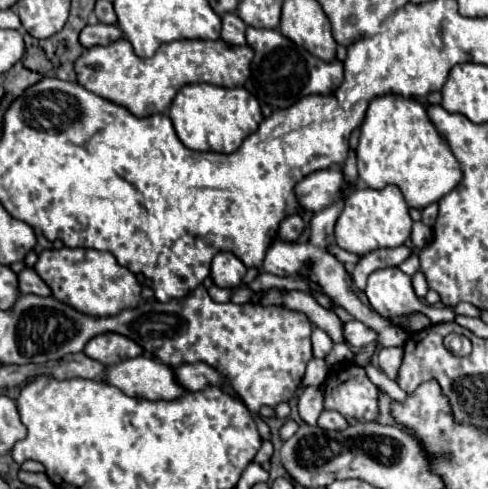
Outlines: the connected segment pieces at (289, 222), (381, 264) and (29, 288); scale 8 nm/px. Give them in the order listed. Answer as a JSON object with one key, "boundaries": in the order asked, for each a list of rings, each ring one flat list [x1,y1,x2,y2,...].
{"boundaries":[[[291,214,291,216,281,220,281,224,279,224,279,238,285,240,285,242,293,242,293,240,297,240,301,236,303,228,305,228,305,224,303,224,301,214]],[[397,246,397,248,381,248,381,250,373,250,365,256,361,256,361,262,355,266,353,270,353,282,355,288,359,292,365,292,365,284,367,284,367,276,379,268,387,268,387,266,399,266,403,260,407,260,413,254,411,248,407,246]],[[27,268,19,274,19,290,21,290,21,294,51,296,51,288,39,278,39,274,33,268]]]}

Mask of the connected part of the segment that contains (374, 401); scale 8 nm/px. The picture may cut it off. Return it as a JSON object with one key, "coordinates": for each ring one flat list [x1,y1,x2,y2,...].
{"coordinates":[[357,366,357,374,353,368,331,372,323,384,323,396,325,408,341,412,347,422,377,420,379,388,371,384,361,366]]}

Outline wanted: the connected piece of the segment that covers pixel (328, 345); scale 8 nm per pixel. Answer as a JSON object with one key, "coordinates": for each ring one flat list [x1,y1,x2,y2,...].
{"coordinates":[[313,328,311,340,313,340,313,356,315,358,325,358,333,348,333,340,319,328]]}

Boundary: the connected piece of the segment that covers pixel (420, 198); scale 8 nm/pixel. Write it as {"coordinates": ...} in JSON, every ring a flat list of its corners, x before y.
{"coordinates":[[393,94,375,98,361,124,359,146,355,152,359,178,369,188,395,184,403,192,407,204,417,210,437,202,461,182,461,166,457,158,431,124,425,106,413,98]]}

